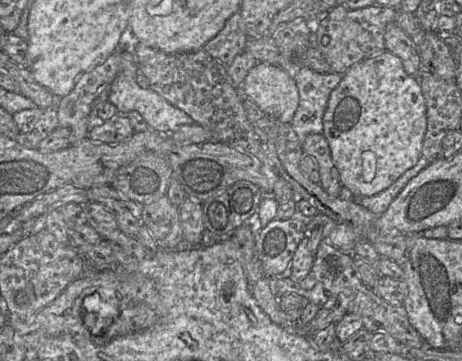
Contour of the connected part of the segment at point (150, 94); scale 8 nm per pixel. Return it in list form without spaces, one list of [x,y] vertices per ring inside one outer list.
[[[122,73],[111,83],[108,101],[117,107],[119,114],[137,111],[155,132],[172,133],[181,125],[195,123],[151,88],[141,88],[134,78]]]

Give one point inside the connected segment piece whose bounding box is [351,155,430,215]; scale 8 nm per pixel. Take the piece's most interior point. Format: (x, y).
(378, 204)

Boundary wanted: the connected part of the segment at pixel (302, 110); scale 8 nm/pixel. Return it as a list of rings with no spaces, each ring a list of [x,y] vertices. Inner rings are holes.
[[[302,67],[294,78],[299,92],[299,105],[291,125],[302,146],[309,134],[323,134],[323,116],[331,92],[342,80],[342,75],[318,73]]]

